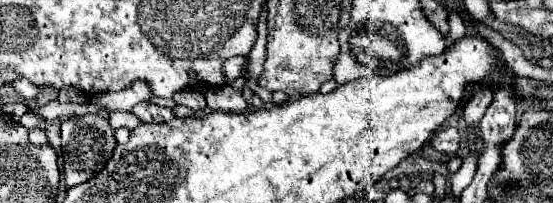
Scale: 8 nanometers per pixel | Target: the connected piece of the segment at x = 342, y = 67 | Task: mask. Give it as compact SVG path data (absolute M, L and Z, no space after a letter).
M353 26L345 28L339 34L341 54L333 66L333 76L335 76L337 84L345 84L345 82L361 78L361 74L369 74L369 68L365 68L365 64L359 58L353 58L353 54L349 52L349 32L353 32Z

